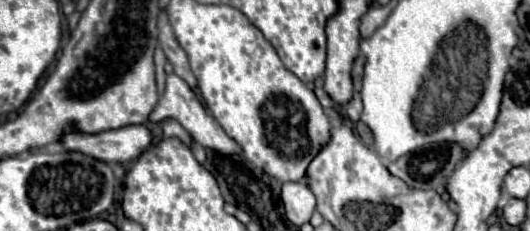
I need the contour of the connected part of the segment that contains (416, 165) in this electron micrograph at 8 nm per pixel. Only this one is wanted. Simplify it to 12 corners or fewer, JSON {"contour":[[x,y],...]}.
{"contour":[[459,143],[413,151],[387,169],[415,189],[445,189]]}

